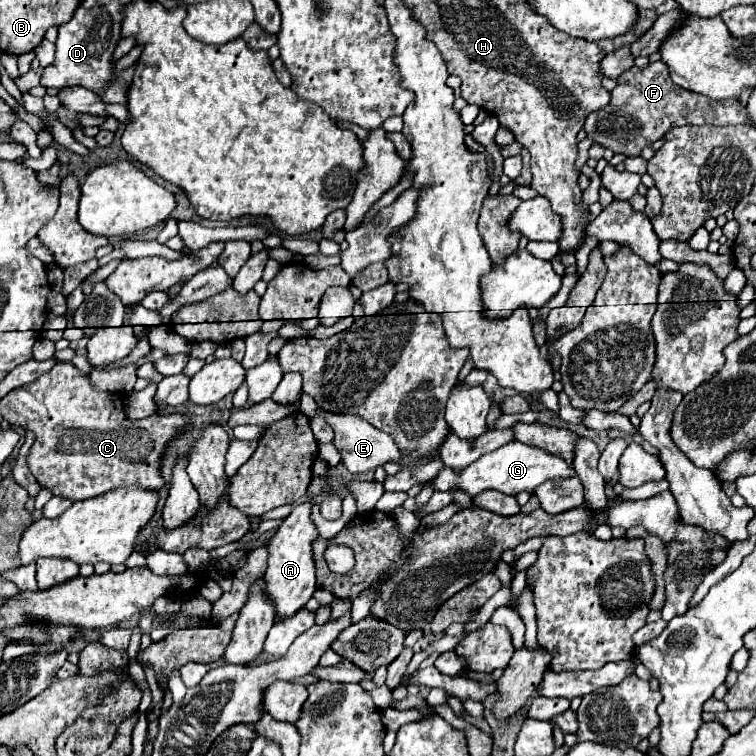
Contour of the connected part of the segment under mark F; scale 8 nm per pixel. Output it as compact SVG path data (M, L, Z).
M663 61L649 63L647 67L631 67L619 75L619 83L611 93L611 103L605 109L591 113L585 121L587 137L613 153L623 153L627 157L639 157L643 147L649 147L661 139L669 129L683 125L751 125L747 107L739 99L713 101L705 95L687 91L675 85L669 77L667 65Z

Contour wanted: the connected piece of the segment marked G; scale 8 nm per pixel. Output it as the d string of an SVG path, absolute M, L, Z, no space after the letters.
M515 441L515 443L507 443L507 445L499 447L499 451L479 457L475 463L463 467L461 471L453 471L451 467L443 465L439 475L435 479L431 479L431 485L435 491L459 489L459 491L465 491L469 497L475 497L477 493L487 491L487 489L495 489L505 495L517 495L521 491L533 493L535 487L547 479L573 477L573 475L575 475L575 471L563 459L559 459L555 455L547 455L545 451L539 451L537 447Z

